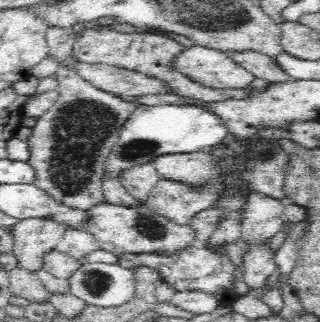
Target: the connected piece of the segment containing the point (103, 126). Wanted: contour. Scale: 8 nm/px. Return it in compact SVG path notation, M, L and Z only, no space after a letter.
M59 66L55 76L59 81L56 89L59 96L53 106L37 118L32 135L26 139L26 144L30 146L30 159L26 162L36 170L36 181L32 183L35 187L46 191L55 201L67 207L90 210L106 202L102 189L105 161L119 138L122 126L141 105L94 87L94 84L78 74L74 66Z

